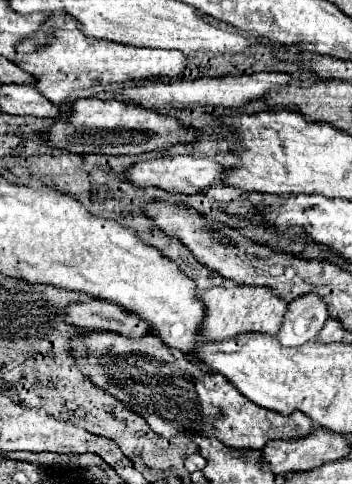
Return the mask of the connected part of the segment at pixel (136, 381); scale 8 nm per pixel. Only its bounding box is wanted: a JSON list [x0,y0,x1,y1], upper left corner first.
[70,330,314,450]

